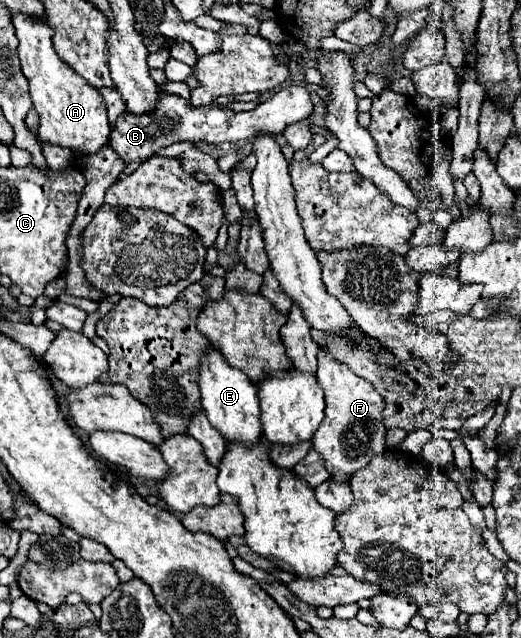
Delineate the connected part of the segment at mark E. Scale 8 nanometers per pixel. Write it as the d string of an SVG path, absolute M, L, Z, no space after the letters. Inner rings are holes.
M210 344L206 354L200 358L198 366L198 386L200 386L200 402L208 414L210 424L222 432L226 440L254 444L262 436L260 426L260 404L258 404L258 388L256 384L238 368L230 366L218 346Z

